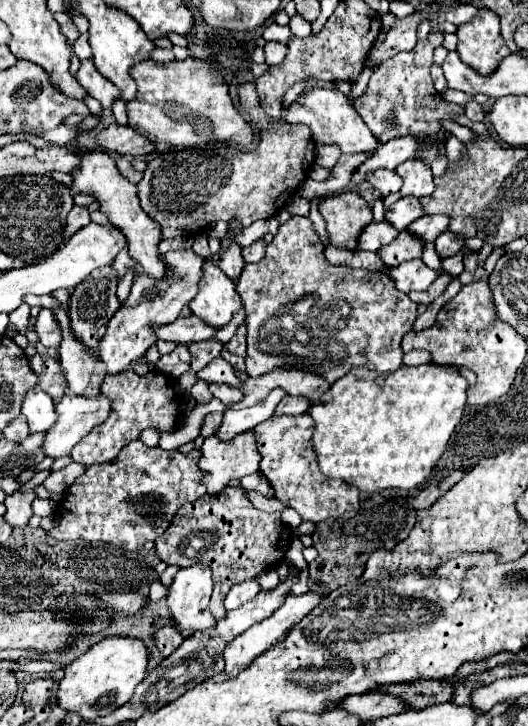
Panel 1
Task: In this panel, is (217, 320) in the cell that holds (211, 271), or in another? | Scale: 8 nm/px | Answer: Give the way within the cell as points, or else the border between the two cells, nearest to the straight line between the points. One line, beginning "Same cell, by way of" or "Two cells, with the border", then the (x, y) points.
Same cell, by way of (215, 320)

